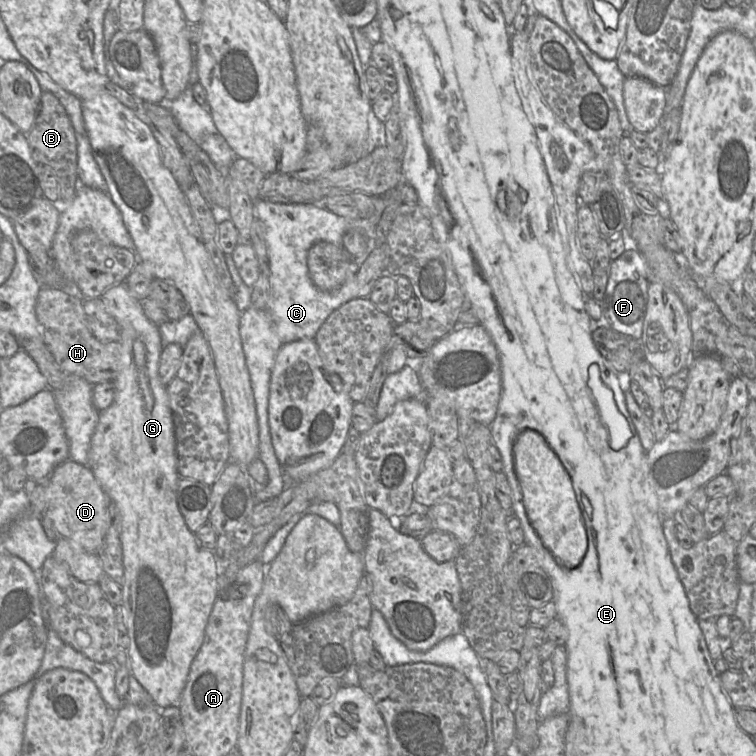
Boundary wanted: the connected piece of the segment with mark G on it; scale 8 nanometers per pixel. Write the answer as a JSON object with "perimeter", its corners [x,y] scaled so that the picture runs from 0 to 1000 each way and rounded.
{"perimeter":[[[159,374],[152,380],[142,382],[134,392],[142,411],[152,421],[159,434],[159,460],[157,460],[157,489],[149,504],[152,511],[152,526],[149,533],[139,542],[132,544],[130,561],[123,573],[116,599],[115,616],[123,624],[126,632],[149,663],[159,680],[159,716],[161,720],[164,766],[160,775],[164,819],[171,841],[169,865],[172,870],[172,893],[176,893],[187,907],[200,921],[202,930],[210,937],[217,938],[237,929],[241,915],[246,907],[251,881],[262,864],[271,839],[283,796],[288,788],[288,761],[291,761],[291,742],[287,739],[283,728],[267,725],[258,712],[258,705],[247,697],[242,681],[234,665],[234,646],[238,630],[234,620],[233,579],[228,545],[220,511],[210,500],[209,487],[212,471],[216,463],[216,454],[210,439],[210,431],[200,426],[192,417],[187,398],[179,396],[169,385],[165,374]]]}

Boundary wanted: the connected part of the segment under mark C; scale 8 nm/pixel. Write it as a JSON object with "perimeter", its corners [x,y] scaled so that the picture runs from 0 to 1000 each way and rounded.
{"perimeter":[[[340,262],[336,266],[337,288],[349,299],[349,313],[356,348],[357,393],[351,407],[329,405],[317,417],[316,440],[337,528],[343,566],[343,602],[354,626],[351,644],[336,652],[337,665],[366,659],[376,649],[374,626],[365,604],[354,561],[357,500],[369,462],[396,448],[415,448],[433,419],[455,401],[471,393],[471,362],[459,368],[443,384],[426,385],[410,369],[406,339],[414,323],[431,319],[452,325],[458,307],[472,304],[495,316],[505,282],[479,290],[447,286],[422,269],[364,269]]]}

